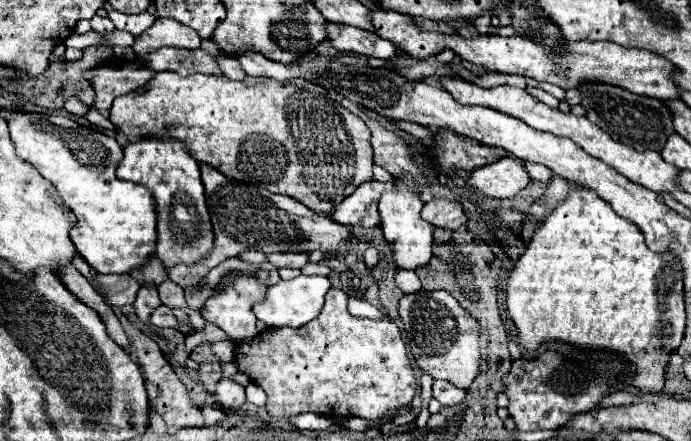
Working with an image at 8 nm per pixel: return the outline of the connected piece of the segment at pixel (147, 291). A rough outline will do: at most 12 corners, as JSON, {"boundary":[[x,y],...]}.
{"boundary":[[141,286],[135,313],[145,324],[162,304],[156,288]]}

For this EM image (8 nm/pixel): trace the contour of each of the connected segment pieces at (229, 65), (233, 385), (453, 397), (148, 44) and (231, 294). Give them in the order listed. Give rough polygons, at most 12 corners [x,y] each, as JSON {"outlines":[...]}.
{"outlines":[[[219,54],[223,74],[229,80],[245,80],[247,74],[237,58]],[[223,378],[213,396],[221,408],[237,410],[245,402],[245,388]],[[435,380],[433,396],[443,406],[459,404],[465,390]],[[157,18],[133,42],[137,56],[163,46],[199,48],[197,32],[177,20]],[[227,272],[203,304],[203,318],[233,340],[257,334],[253,304],[267,284]]]}

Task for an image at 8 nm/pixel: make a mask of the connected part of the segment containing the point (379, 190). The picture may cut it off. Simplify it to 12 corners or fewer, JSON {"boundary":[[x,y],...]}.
{"boundary":[[365,182],[331,218],[345,226],[379,226],[377,210],[393,182]]}

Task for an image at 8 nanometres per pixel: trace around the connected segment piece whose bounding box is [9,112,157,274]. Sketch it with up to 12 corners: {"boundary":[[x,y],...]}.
{"boundary":[[59,114],[9,120],[75,214],[101,274],[131,274],[157,246],[153,194],[117,178],[115,138]]}

